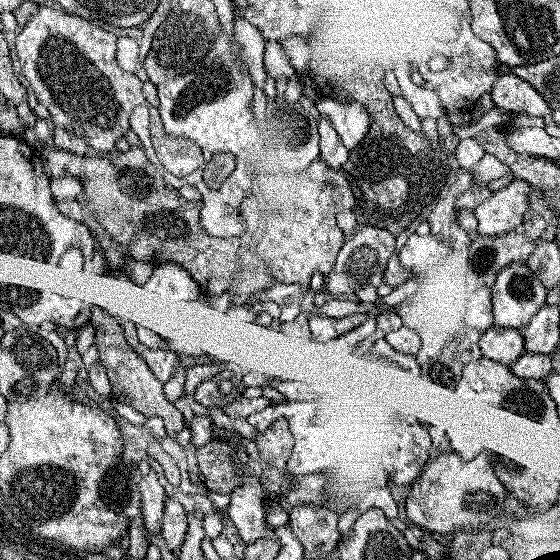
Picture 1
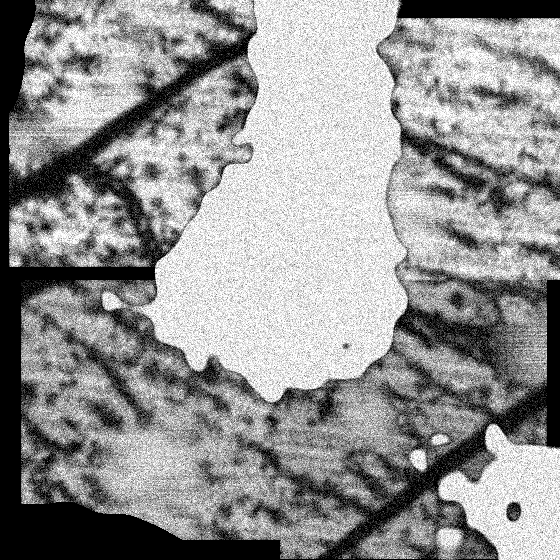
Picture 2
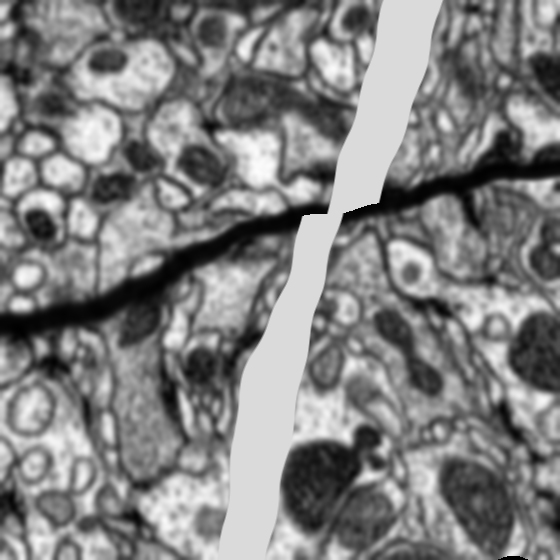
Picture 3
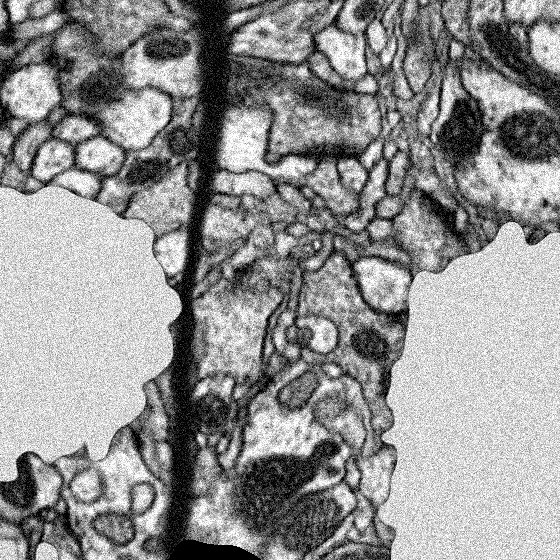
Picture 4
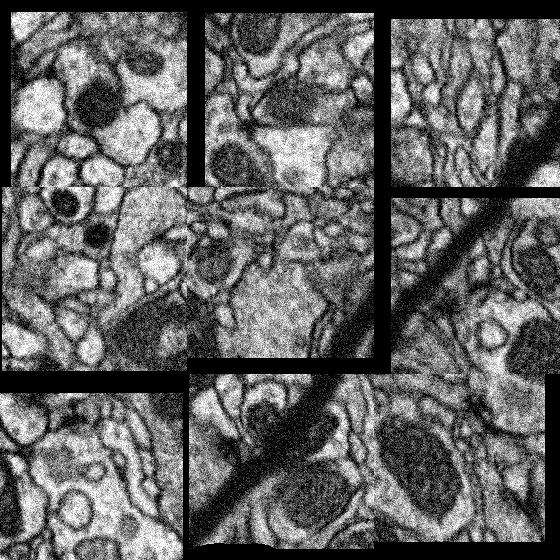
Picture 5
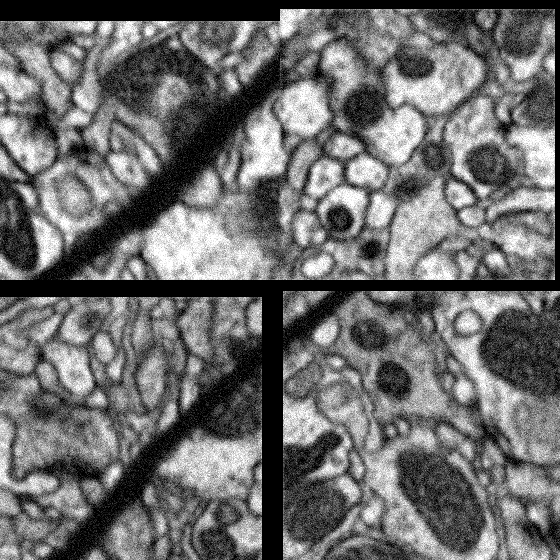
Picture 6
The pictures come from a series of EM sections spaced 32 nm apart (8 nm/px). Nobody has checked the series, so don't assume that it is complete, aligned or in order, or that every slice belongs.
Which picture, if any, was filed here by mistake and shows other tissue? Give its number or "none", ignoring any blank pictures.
2

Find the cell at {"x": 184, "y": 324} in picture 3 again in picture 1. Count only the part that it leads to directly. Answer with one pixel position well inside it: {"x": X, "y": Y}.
{"x": 331, "y": 149}

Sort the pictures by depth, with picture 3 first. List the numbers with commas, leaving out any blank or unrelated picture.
3, 4, 6, 5, 1

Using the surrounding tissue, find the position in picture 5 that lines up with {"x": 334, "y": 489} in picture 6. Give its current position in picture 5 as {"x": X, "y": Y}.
{"x": 337, "y": 474}

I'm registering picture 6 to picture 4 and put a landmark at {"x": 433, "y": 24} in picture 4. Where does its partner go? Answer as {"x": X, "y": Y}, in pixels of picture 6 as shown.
{"x": 168, "y": 337}

